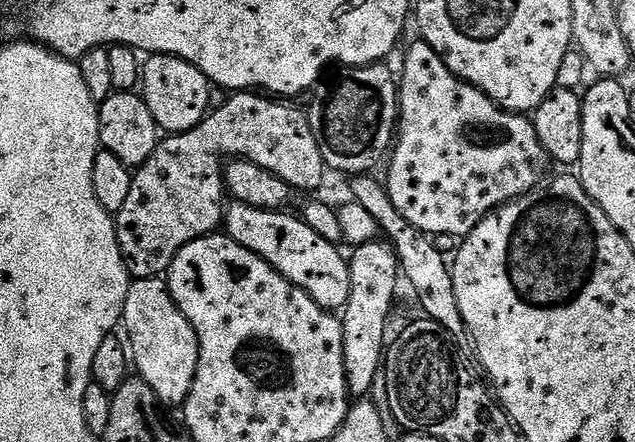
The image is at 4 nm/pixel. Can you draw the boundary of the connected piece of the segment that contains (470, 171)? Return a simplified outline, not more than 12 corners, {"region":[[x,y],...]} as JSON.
{"region":[[403,58],[385,185],[458,240],[544,181],[534,121]]}

